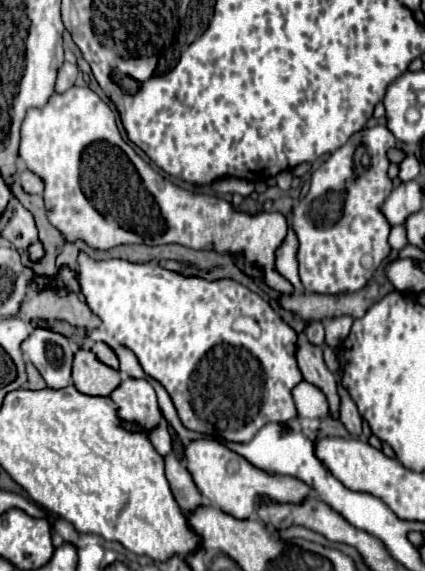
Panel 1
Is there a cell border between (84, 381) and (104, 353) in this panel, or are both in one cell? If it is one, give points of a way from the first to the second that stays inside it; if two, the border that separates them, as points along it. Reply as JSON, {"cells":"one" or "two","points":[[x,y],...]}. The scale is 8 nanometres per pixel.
{"cells":"two","points":[[90,351],[97,356],[97,359],[99,359],[99,361],[105,363],[106,366],[112,367],[116,370],[120,370]]}

